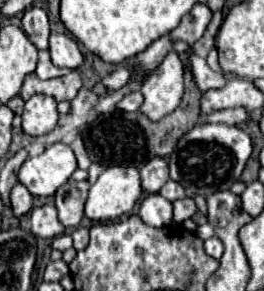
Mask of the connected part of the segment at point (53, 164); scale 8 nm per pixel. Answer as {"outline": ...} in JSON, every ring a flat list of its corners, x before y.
{"outline":[[52,144,40,156,28,158,20,170,18,180,32,196,54,196,54,192,76,170,76,156,66,144]]}

